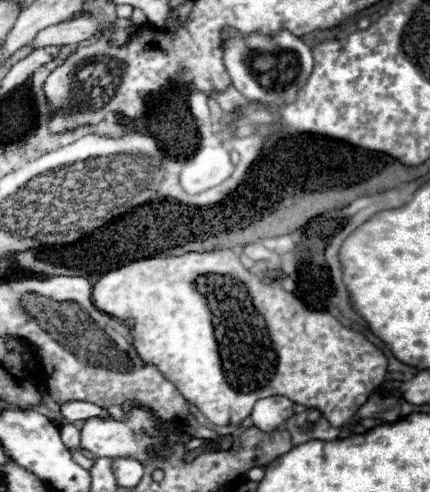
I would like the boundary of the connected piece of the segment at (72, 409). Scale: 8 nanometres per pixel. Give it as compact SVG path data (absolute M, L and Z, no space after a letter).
M78 400L64 402L60 406L60 412L62 412L62 416L70 423L78 420L87 420L96 416L108 416L108 412L102 410L100 406L90 404L90 402L78 402Z

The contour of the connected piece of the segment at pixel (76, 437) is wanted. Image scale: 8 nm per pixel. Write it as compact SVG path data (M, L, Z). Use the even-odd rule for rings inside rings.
M72 424L62 426L62 442L70 452L80 450L80 430L76 426L72 426Z

